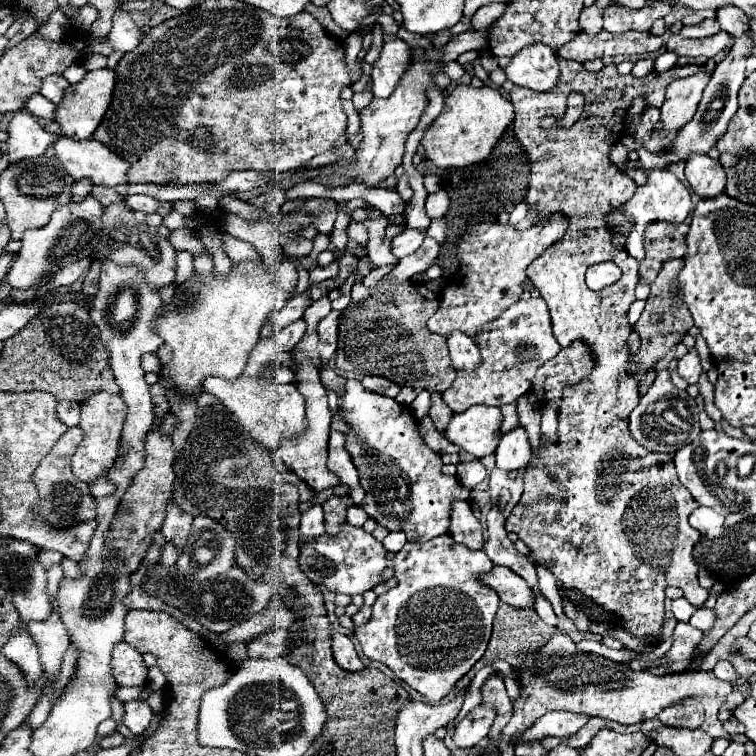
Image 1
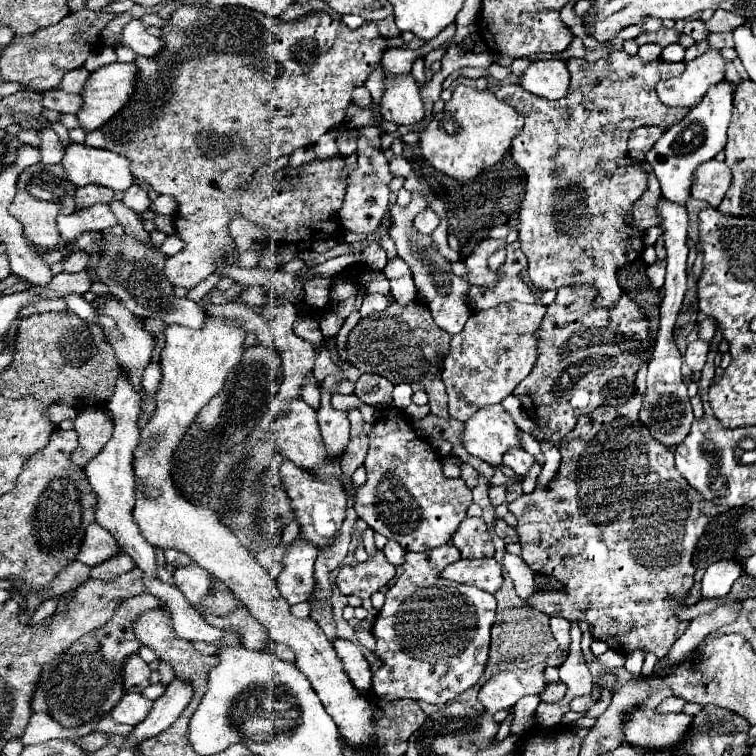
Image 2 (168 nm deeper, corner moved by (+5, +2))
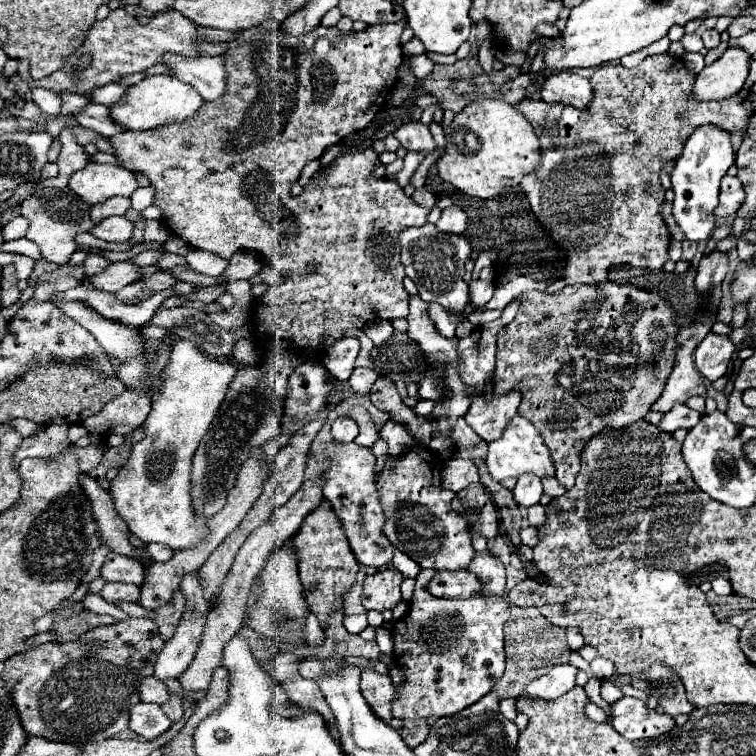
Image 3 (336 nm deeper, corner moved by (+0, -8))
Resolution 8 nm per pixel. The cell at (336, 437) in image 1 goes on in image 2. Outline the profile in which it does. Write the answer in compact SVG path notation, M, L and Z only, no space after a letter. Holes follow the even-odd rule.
M320 386L322 406L318 408L318 424L322 432L322 440L330 456L340 456L350 440L350 422L344 412L338 412L330 406L330 392Z

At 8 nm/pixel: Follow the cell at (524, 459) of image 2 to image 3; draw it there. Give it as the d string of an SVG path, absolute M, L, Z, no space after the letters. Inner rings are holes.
M527 474L517 480L517 486L513 488L513 496L519 506L529 508L533 504L539 504L539 500L543 496L543 486L541 486L539 478L535 478L533 474Z

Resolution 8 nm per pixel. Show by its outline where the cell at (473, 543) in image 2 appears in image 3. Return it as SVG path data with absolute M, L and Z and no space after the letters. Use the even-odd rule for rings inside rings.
M489 552L477 554L469 566L481 582L481 596L503 596L505 592L505 568L503 564L491 556Z

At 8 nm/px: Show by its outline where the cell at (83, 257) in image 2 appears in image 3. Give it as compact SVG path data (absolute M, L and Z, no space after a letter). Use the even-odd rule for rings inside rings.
M91 254L91 256L83 262L87 276L95 276L95 274L103 272L109 264L111 264L111 260L107 260L107 258L101 256L101 254Z

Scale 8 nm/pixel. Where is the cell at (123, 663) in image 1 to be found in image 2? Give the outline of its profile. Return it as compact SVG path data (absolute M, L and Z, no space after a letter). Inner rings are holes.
M130 654L124 662L124 690L142 692L150 684L150 672L150 666L138 654Z

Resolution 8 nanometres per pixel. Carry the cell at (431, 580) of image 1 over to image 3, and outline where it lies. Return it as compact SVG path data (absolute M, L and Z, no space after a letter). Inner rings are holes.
M421 570L413 600L409 602L409 612L401 618L393 628L393 642L395 642L395 662L405 672L403 688L397 690L397 700L393 702L395 718L441 718L453 716L463 708L475 704L485 694L491 692L493 684L503 676L505 670L505 640L503 640L503 624L509 618L509 604L505 598L487 598L477 596L469 600L447 600L435 598L427 594L425 584L435 576L435 570Z

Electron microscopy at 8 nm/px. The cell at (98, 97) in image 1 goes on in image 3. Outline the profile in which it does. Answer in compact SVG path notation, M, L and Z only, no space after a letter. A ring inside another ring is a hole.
M149 76L143 82L131 86L127 90L127 94L115 104L111 106L111 114L113 118L121 124L127 126L127 130L151 130L157 126L165 126L165 124L175 124L175 122L183 122L191 116L195 116L195 112L201 108L203 98L201 94L181 82L175 76Z

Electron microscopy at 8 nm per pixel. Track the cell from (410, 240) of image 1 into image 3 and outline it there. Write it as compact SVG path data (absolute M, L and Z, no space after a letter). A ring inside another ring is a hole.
M453 206L453 208L447 208L441 212L441 218L439 222L435 224L439 230L443 232L453 232L453 234L461 234L469 224L469 218L467 214L463 212L461 206Z

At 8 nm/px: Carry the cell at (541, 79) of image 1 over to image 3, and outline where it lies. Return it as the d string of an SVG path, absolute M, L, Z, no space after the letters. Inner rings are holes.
M559 72L545 80L541 86L543 102L559 102L575 108L587 108L593 100L593 86L589 78L581 78L573 72Z

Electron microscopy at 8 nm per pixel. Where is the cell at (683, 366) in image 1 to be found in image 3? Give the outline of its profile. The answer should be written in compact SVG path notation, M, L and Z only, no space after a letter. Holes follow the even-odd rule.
M709 332L705 340L695 348L695 366L705 378L717 380L727 372L727 364L733 352L735 344L729 340L729 336Z

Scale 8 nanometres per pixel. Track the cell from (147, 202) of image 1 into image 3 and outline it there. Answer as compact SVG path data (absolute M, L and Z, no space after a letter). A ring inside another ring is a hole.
M139 186L133 194L131 194L131 202L133 202L133 210L141 212L143 208L153 204L153 196L155 196L155 188L153 186Z

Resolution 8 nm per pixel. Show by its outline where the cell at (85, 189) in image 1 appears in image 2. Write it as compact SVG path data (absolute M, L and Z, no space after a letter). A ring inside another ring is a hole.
M88 184L88 186L80 186L76 188L76 208L86 208L90 204L110 204L114 200L114 190L106 188L106 186L98 186L98 184Z

